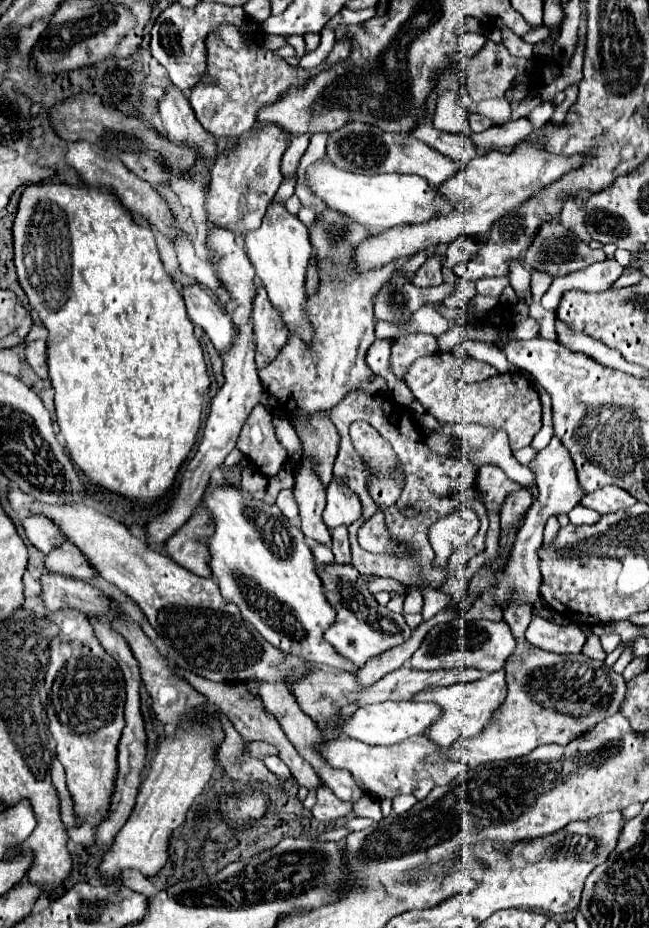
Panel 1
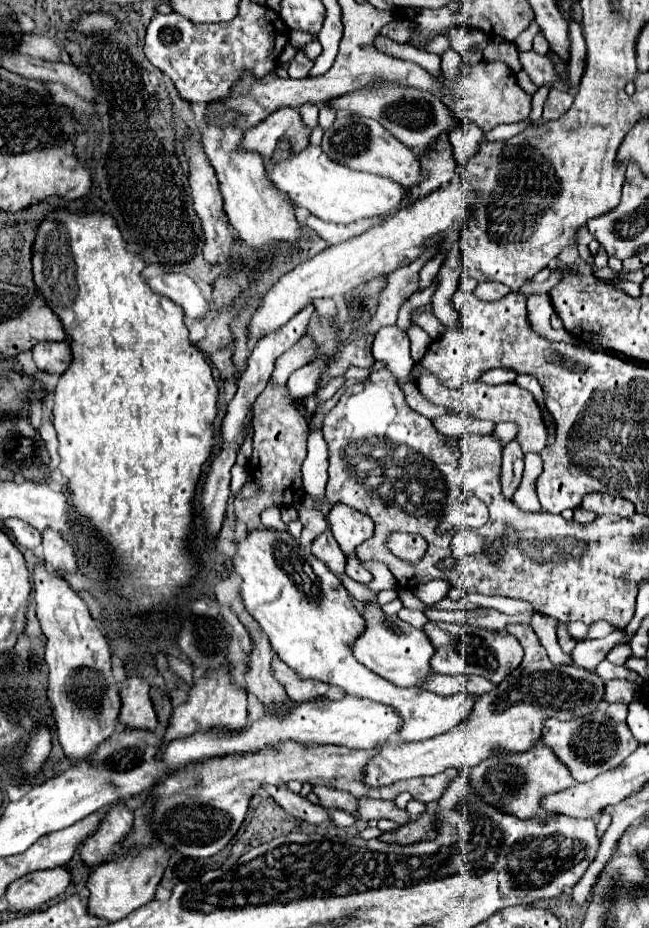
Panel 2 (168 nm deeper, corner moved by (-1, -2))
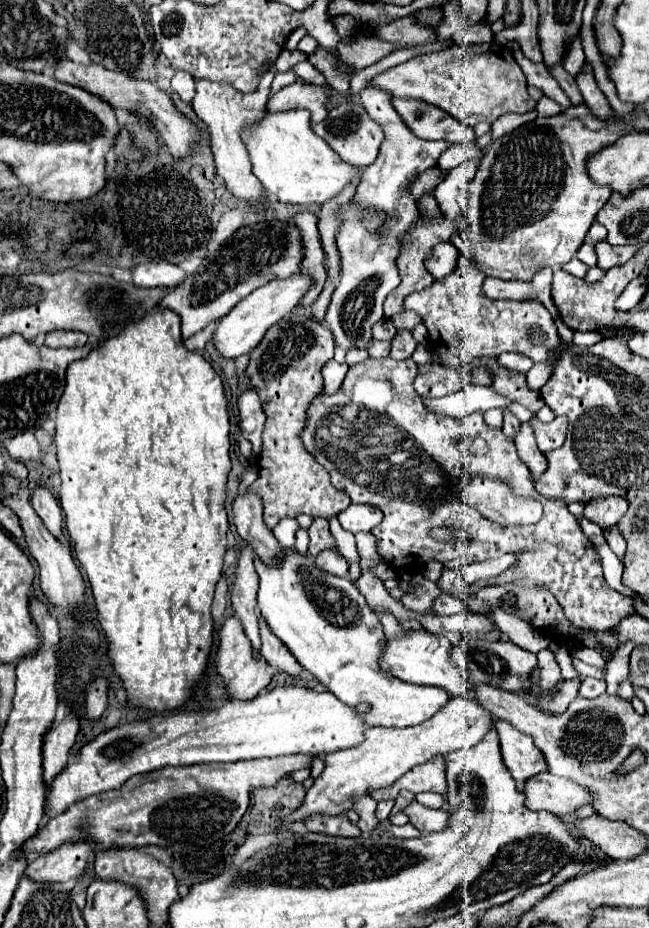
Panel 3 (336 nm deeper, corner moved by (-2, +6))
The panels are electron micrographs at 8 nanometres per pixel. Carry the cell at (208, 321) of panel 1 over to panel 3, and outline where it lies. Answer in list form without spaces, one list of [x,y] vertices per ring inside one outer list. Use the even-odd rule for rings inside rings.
[[[165,261],[139,263],[131,269],[135,287],[177,287],[183,283],[185,273],[181,267]]]

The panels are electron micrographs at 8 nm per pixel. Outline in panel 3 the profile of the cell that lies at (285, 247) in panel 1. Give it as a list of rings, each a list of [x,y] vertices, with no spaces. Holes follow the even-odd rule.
[[[272,68],[269,73],[261,79],[259,89],[253,93],[239,93],[233,85],[227,83],[217,83],[217,81],[195,81],[195,97],[193,97],[193,111],[201,121],[209,125],[211,131],[211,149],[215,155],[215,165],[217,165],[217,175],[225,181],[227,189],[239,197],[247,199],[251,203],[259,201],[265,197],[263,187],[259,181],[255,181],[255,175],[251,173],[251,161],[247,161],[247,151],[243,149],[243,141],[239,141],[239,129],[247,125],[247,121],[259,121],[263,117],[263,109],[267,105],[269,93],[271,93],[271,81],[277,71]]]

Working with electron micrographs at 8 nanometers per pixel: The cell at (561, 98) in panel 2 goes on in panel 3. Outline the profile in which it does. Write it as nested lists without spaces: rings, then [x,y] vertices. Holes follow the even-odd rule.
[[[543,97],[543,101],[539,101],[539,105],[537,105],[537,113],[539,113],[539,117],[551,117],[551,115],[561,113],[561,109],[559,109],[559,105],[555,105],[555,101],[551,101],[549,97]]]

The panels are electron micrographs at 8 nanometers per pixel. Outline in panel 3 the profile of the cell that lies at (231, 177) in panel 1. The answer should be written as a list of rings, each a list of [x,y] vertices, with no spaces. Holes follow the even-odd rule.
[[[295,81],[293,85],[283,87],[281,91],[273,93],[267,109],[271,111],[291,111],[291,109],[307,109],[311,113],[311,123],[319,123],[329,113],[329,99],[333,89],[329,85],[303,85]]]

